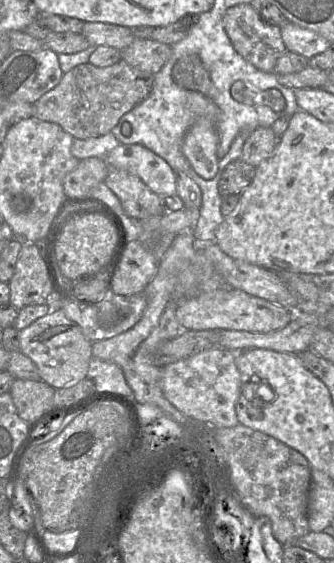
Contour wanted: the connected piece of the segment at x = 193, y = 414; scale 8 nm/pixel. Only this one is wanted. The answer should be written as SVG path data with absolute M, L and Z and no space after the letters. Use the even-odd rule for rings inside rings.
M211 348L186 359L168 364L162 370L161 389L166 399L192 423L204 423L209 428L228 428L239 424L235 404L240 396L241 374L235 364L235 352Z

